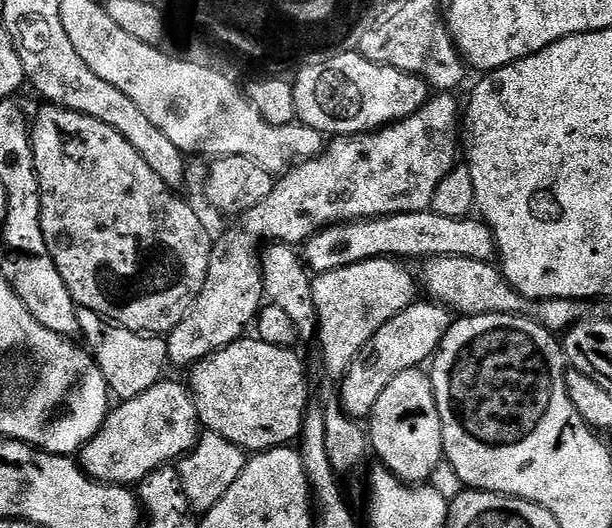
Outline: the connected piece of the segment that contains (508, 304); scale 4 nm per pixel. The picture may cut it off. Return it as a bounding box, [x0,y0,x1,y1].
[421,256,588,334]

